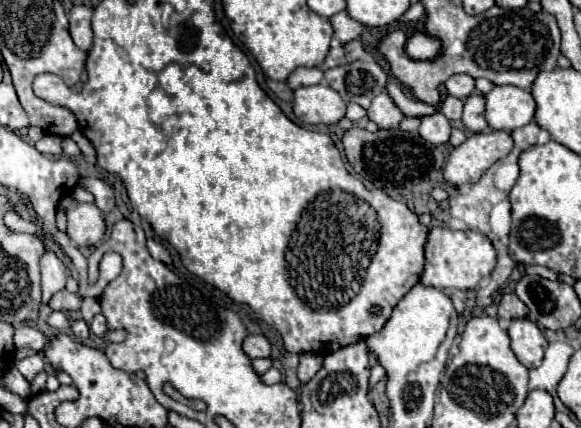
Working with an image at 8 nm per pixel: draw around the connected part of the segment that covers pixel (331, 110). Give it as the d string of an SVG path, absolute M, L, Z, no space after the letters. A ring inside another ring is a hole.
M328 85L298 87L294 91L294 115L308 125L332 125L346 115L346 103Z

